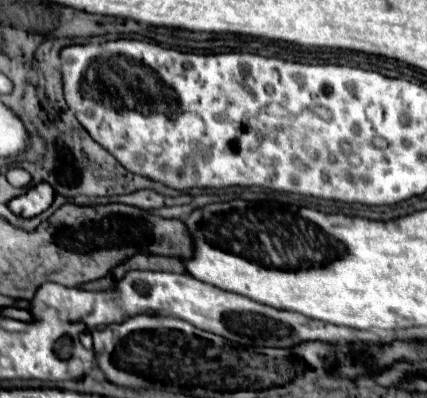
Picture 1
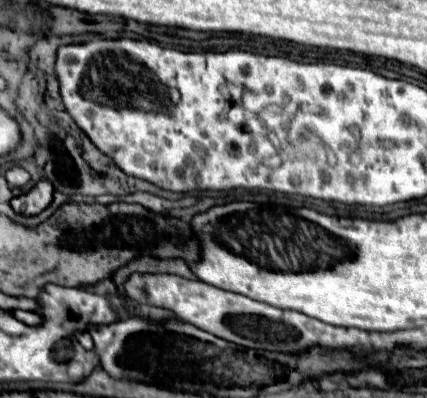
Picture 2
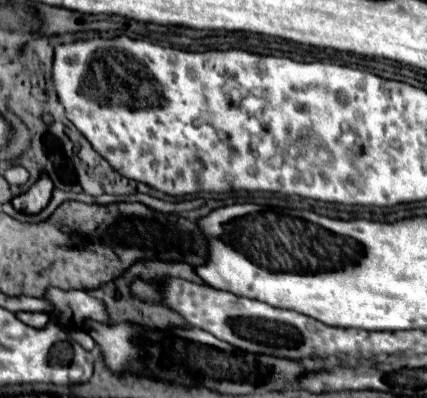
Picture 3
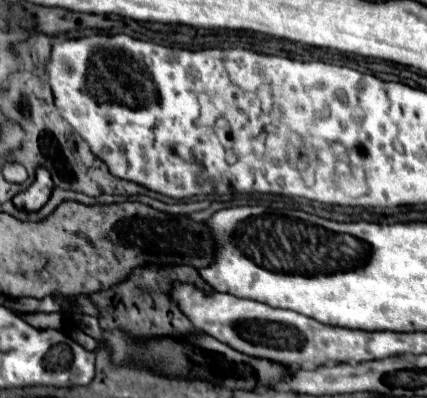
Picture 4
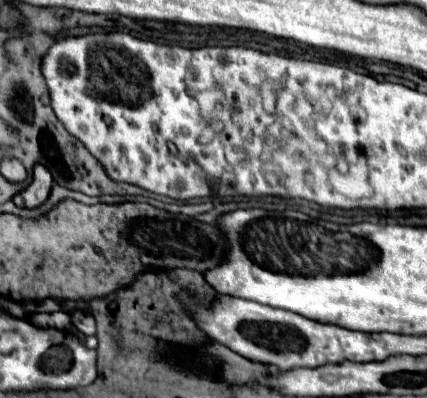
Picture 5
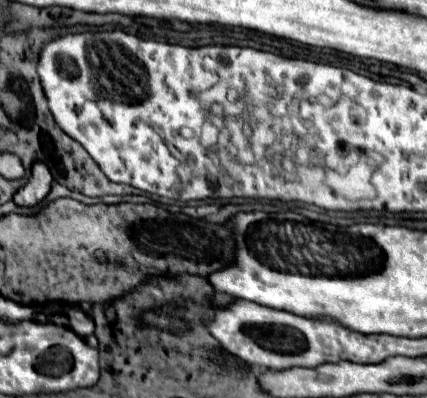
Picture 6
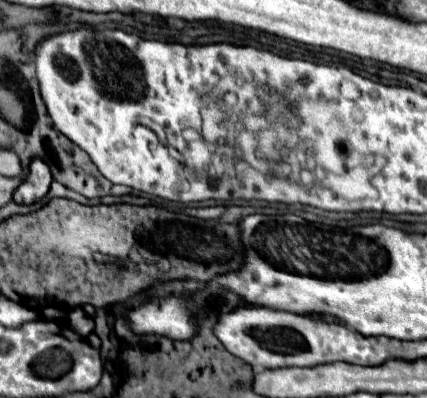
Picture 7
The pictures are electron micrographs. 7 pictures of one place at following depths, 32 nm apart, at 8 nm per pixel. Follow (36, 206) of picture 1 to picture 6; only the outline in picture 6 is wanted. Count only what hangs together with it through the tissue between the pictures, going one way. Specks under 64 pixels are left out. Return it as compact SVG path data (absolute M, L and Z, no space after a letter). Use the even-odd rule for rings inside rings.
M34 162L32 166L32 176L28 180L28 184L24 188L20 188L20 192L14 194L14 202L18 206L38 206L50 192L52 186L52 174L48 170L46 164L42 162Z

